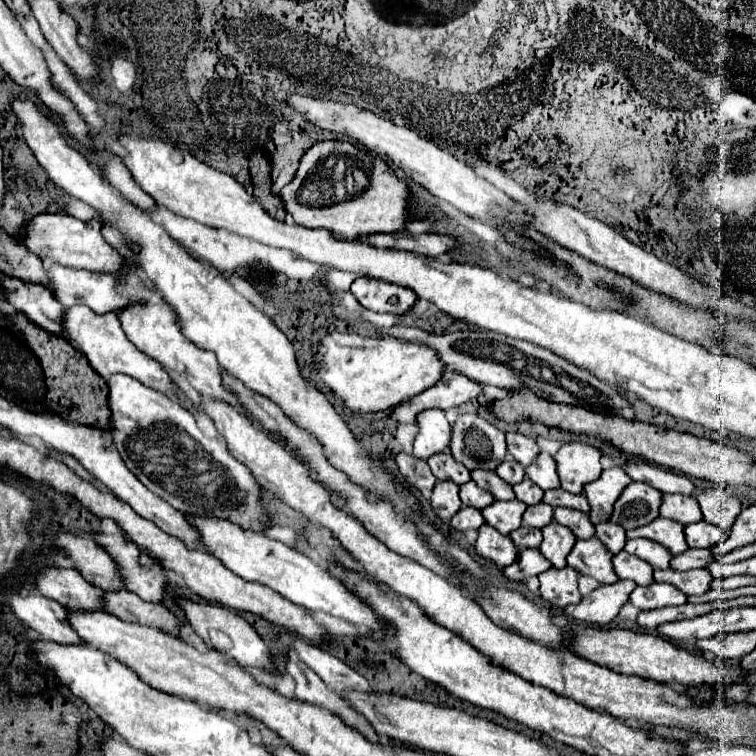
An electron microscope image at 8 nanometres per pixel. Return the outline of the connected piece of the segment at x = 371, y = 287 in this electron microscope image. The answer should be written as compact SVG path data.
M356 278L350 286L350 292L364 308L374 312L406 314L416 302L416 294L412 290L372 278Z

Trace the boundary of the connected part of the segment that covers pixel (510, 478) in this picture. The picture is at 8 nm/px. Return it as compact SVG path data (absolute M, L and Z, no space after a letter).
M506 458L502 464L498 464L496 468L496 474L506 480L508 484L518 484L522 478L524 478L524 468L514 460L514 458Z

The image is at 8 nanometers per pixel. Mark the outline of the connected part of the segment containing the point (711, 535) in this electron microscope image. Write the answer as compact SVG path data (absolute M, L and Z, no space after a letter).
M700 520L698 524L688 524L684 528L686 534L686 542L692 548L712 548L714 544L722 542L726 538L726 532L714 524L708 524L704 520Z

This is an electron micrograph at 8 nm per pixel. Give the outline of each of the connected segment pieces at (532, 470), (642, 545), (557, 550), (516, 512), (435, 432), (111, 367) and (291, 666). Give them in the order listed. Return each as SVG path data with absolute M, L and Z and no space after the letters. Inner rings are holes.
M540 452L536 456L536 460L526 468L526 476L538 484L542 490L550 490L550 488L558 488L560 480L556 474L556 462L548 452Z
M636 538L636 540L628 540L626 548L628 554L634 554L646 562L650 562L654 568L668 568L670 564L670 550L654 540L646 540L646 538Z
M552 520L548 526L542 528L544 534L544 542L540 546L540 552L552 562L554 568L564 568L566 566L566 556L570 554L576 536L562 524L556 524L556 520Z
M510 500L510 502L494 502L482 510L486 524L494 526L500 534L510 534L518 526L522 526L522 514L526 510L526 504L520 500Z
M430 408L416 416L418 434L414 438L414 456L428 460L432 454L444 452L450 444L450 424L442 410Z
M72 306L64 314L64 338L70 340L74 344L74 348L78 348L78 352L82 352L88 358L90 366L102 378L108 378L112 374L128 374L128 376L140 380L148 388L154 388L166 396L174 396L174 392L176 392L174 380L156 360L152 360L150 356L140 352L126 338L116 314L96 314L94 310L90 310L86 306Z
M286 658L286 672L296 680L296 698L298 700L324 706L324 708L340 714L348 726L354 726L356 730L360 730L368 740L378 740L378 736L376 736L374 728L368 724L368 720L360 712L352 710L344 700L340 700L320 680L320 676L316 676L314 672L310 672L310 668L306 664L302 664L302 660Z

